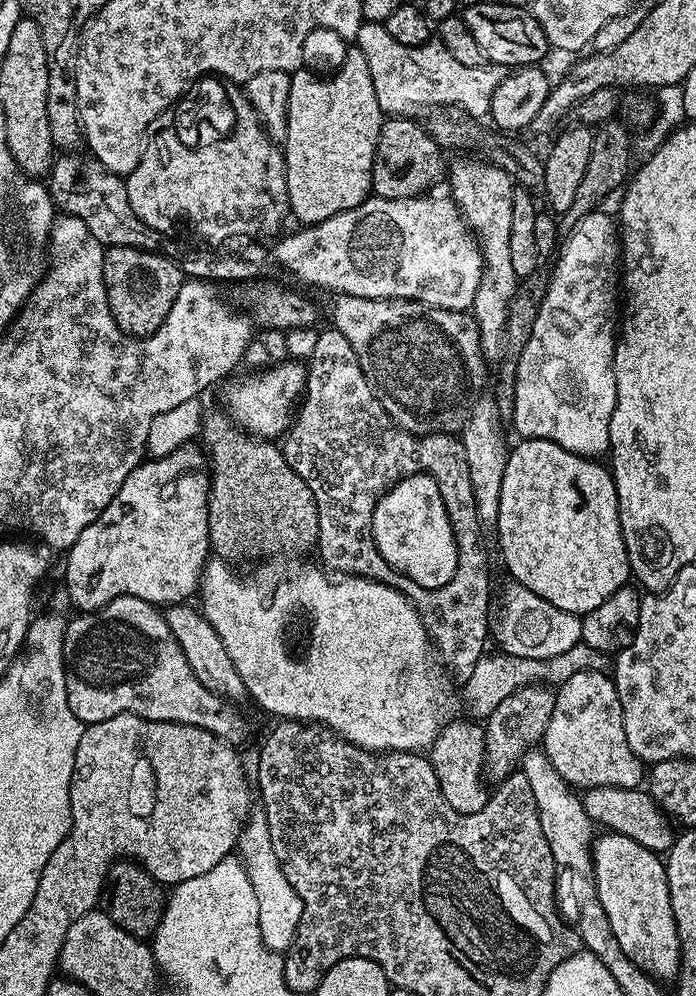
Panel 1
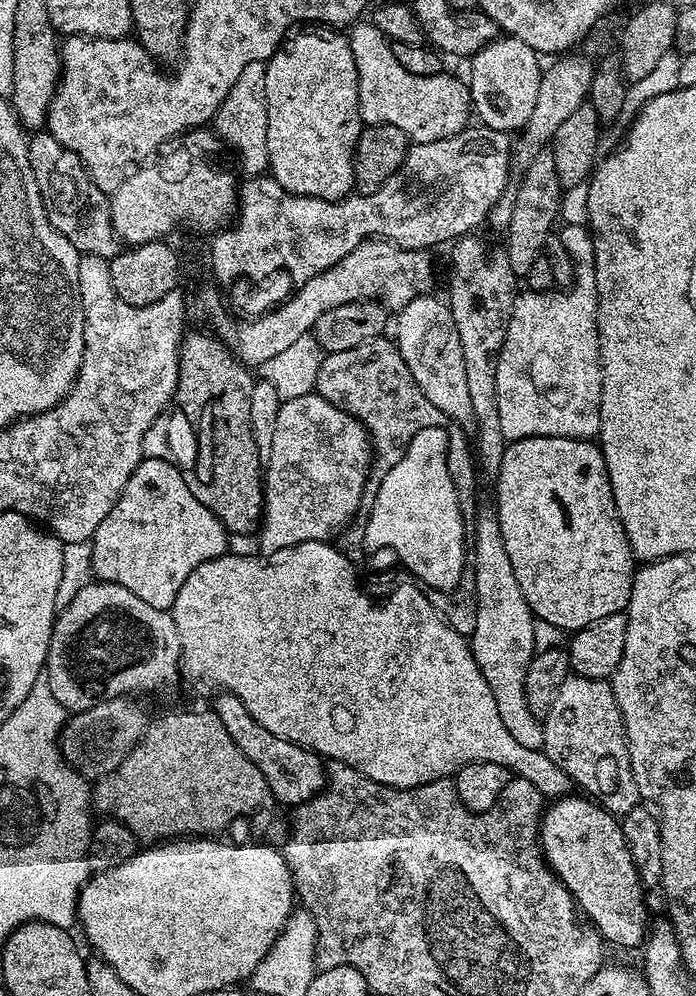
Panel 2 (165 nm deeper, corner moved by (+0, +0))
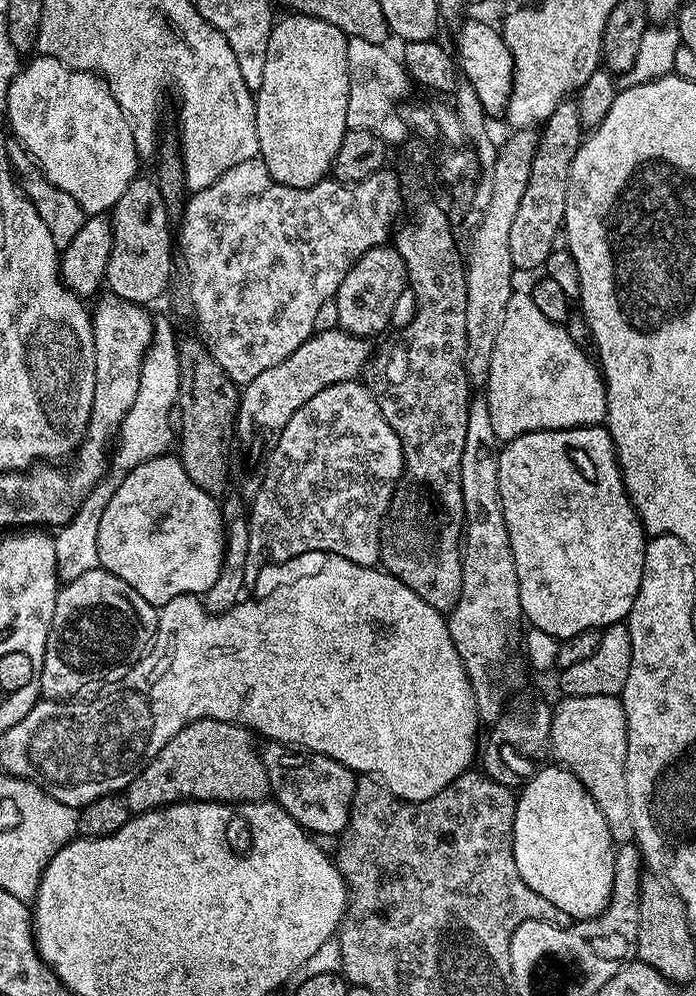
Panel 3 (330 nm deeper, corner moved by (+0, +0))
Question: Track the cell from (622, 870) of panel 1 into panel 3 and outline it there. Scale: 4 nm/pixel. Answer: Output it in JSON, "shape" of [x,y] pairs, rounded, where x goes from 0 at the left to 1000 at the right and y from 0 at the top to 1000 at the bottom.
{"shape":[[[809,769],[777,770],[776,774],[751,788],[753,792],[746,792],[741,801],[741,816],[739,817],[739,837],[736,838],[736,848],[739,849],[739,861],[744,869],[744,878],[750,878],[750,882],[756,886],[756,890],[761,890],[764,894],[774,898],[779,902],[784,902],[787,907],[797,910],[800,915],[810,914],[822,919],[818,921],[828,924],[846,924],[849,920],[856,920],[861,916],[872,912],[876,902],[879,901],[879,891],[882,890],[882,878],[885,877],[885,857],[886,848],[882,846],[871,821],[865,817],[862,810],[853,805],[853,801],[836,789],[836,785],[823,775],[816,774]]]}

